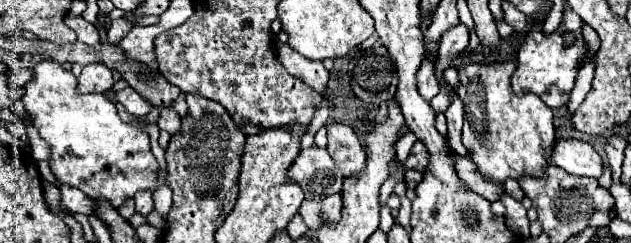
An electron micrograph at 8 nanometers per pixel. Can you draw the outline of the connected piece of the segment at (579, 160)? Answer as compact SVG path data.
M560 140L554 146L554 152L548 156L550 164L564 168L572 176L600 178L604 162L592 144L582 140Z

